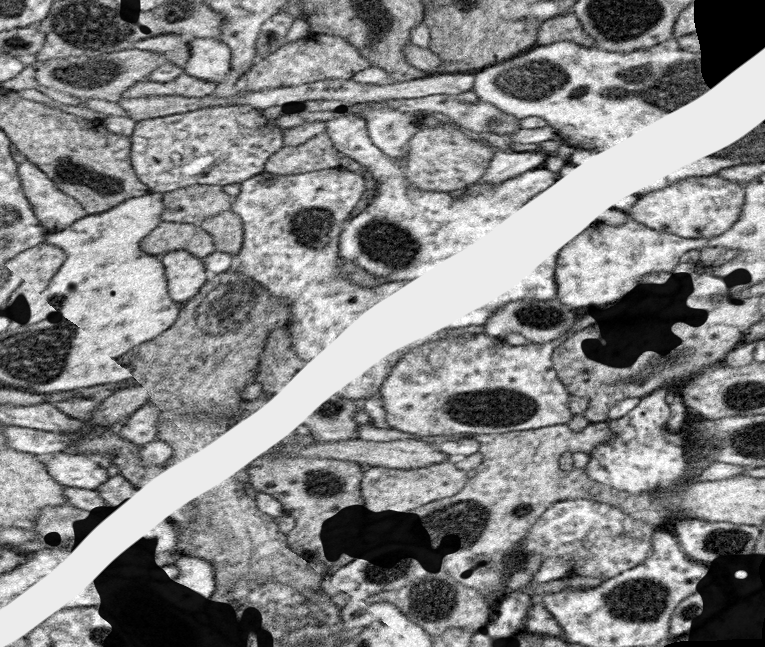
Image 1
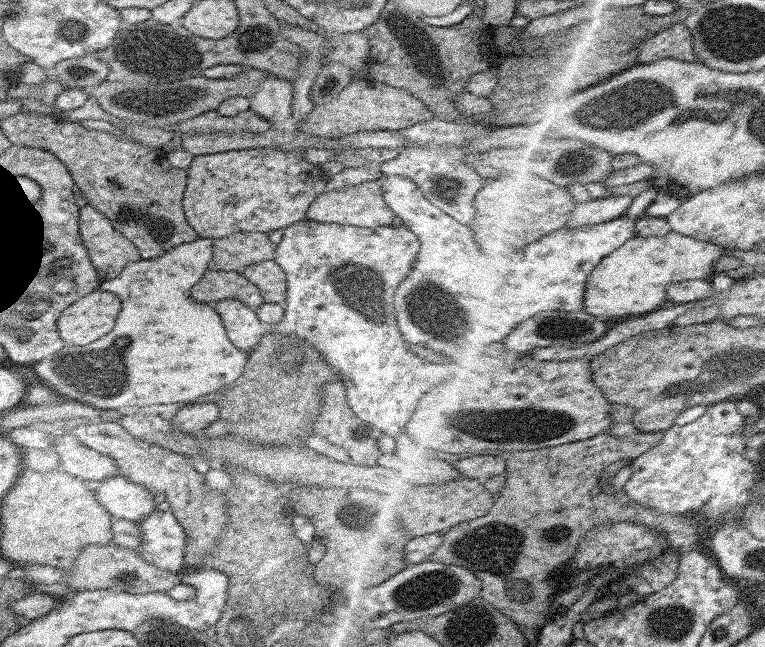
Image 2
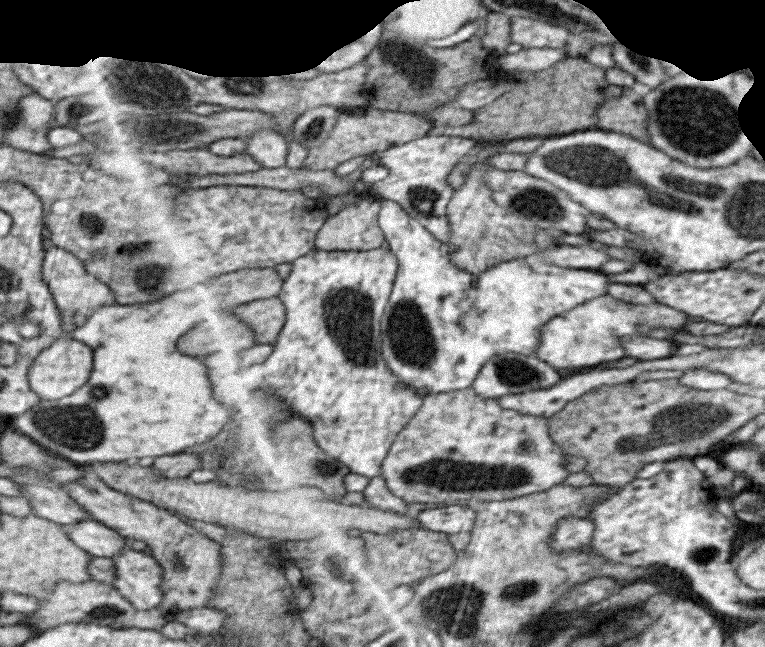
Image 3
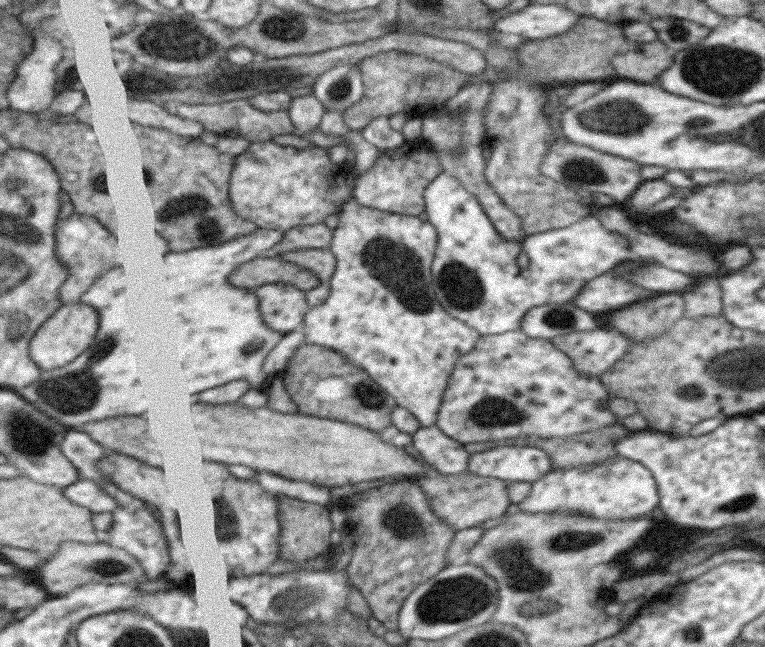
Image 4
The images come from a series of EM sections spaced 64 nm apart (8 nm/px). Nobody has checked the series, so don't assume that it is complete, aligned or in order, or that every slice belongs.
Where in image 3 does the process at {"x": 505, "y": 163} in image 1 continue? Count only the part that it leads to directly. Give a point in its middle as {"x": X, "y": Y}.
{"x": 567, "y": 256}

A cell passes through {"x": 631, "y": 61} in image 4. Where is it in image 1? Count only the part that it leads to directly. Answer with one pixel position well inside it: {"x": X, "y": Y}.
{"x": 566, "y": 27}

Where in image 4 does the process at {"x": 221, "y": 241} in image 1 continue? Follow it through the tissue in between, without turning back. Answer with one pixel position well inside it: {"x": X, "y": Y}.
{"x": 321, "y": 262}

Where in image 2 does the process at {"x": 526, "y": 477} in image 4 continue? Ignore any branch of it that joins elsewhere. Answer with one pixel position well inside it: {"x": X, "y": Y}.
{"x": 491, "y": 467}

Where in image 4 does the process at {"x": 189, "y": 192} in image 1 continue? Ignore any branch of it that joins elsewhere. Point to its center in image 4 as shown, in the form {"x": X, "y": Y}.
{"x": 318, "y": 236}

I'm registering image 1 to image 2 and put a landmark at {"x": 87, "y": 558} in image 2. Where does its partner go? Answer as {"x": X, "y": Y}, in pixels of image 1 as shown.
{"x": 41, "y": 518}

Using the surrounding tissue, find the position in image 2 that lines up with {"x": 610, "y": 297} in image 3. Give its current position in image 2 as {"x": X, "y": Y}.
{"x": 640, "y": 239}

